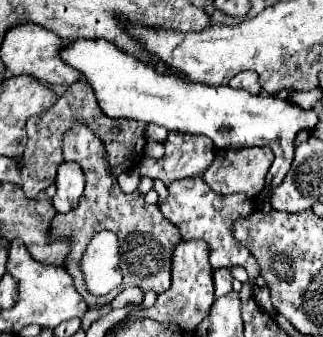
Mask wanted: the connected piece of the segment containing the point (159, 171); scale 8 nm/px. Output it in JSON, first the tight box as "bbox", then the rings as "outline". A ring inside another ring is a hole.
{"bbox":[140,131,214,185],"outline":[[[170,131],[164,141],[166,153],[162,159],[142,161],[140,175],[162,179],[166,185],[176,179],[202,175],[214,160],[212,141],[204,135]]]}

